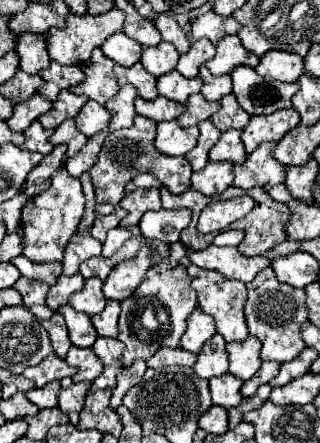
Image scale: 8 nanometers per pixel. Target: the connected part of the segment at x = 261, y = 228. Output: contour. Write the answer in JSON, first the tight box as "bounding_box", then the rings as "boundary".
{"bounding_box":[220,187,288,257],"boundary":[[[228,187],[224,193],[220,193],[220,201],[224,199],[234,199],[234,197],[242,197],[242,195],[248,195],[254,199],[254,209],[244,217],[244,219],[238,219],[234,221],[228,229],[238,229],[244,233],[244,239],[238,247],[238,251],[246,257],[254,257],[254,255],[262,255],[264,251],[270,251],[272,247],[276,247],[278,243],[282,243],[286,239],[286,221],[288,221],[288,207],[284,207],[284,203],[276,203],[266,191],[262,191],[260,187],[254,187],[254,189],[236,189],[236,187]]]}

